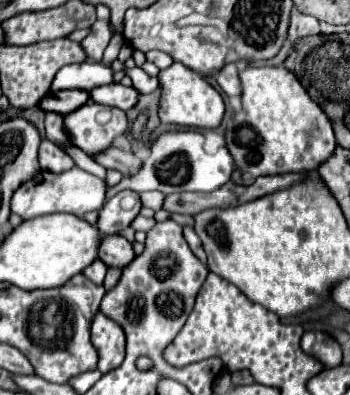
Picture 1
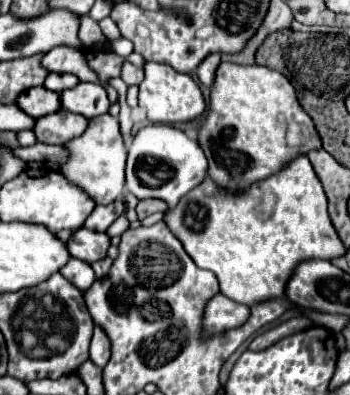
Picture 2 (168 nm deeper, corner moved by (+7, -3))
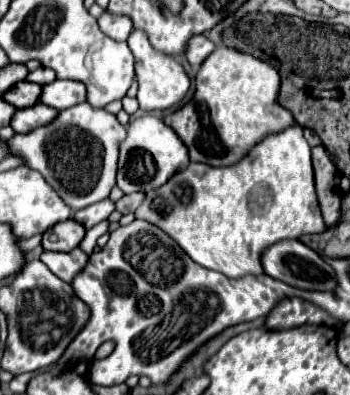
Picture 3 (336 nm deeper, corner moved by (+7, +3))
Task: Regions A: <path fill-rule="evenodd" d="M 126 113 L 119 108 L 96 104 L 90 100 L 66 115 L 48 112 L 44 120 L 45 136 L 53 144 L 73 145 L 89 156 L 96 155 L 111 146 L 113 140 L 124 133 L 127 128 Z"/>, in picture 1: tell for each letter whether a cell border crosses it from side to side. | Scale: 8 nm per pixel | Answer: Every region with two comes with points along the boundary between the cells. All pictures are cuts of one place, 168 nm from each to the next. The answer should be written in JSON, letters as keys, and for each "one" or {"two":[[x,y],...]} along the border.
{"A":{"two":[[63,115],[62,128],[71,144]]}}

